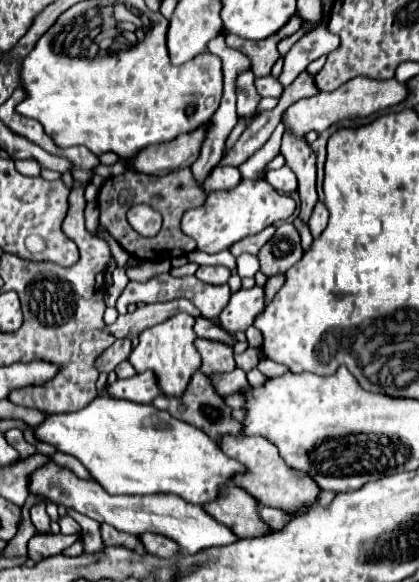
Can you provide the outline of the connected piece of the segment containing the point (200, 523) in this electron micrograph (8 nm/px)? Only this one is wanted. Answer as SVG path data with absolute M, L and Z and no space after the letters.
M48 462L30 476L30 492L44 496L48 502L74 508L96 522L112 524L116 530L126 534L162 534L174 540L184 554L196 554L202 548L226 546L238 540L226 524L220 524L216 518L204 512L204 508L196 508L196 504L184 504L184 500L178 496L112 496L104 492L104 488L100 488L100 484L94 480L80 480L72 470L62 470L54 462Z

